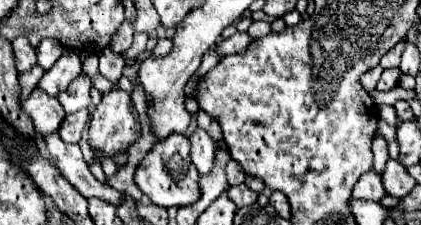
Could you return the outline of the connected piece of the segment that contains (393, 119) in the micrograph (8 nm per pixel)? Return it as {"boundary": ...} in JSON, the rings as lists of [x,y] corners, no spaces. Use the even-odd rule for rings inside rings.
{"boundary":[[[380,104],[377,105],[378,115],[381,119],[388,121],[391,125],[397,127],[398,118],[393,106]]]}

